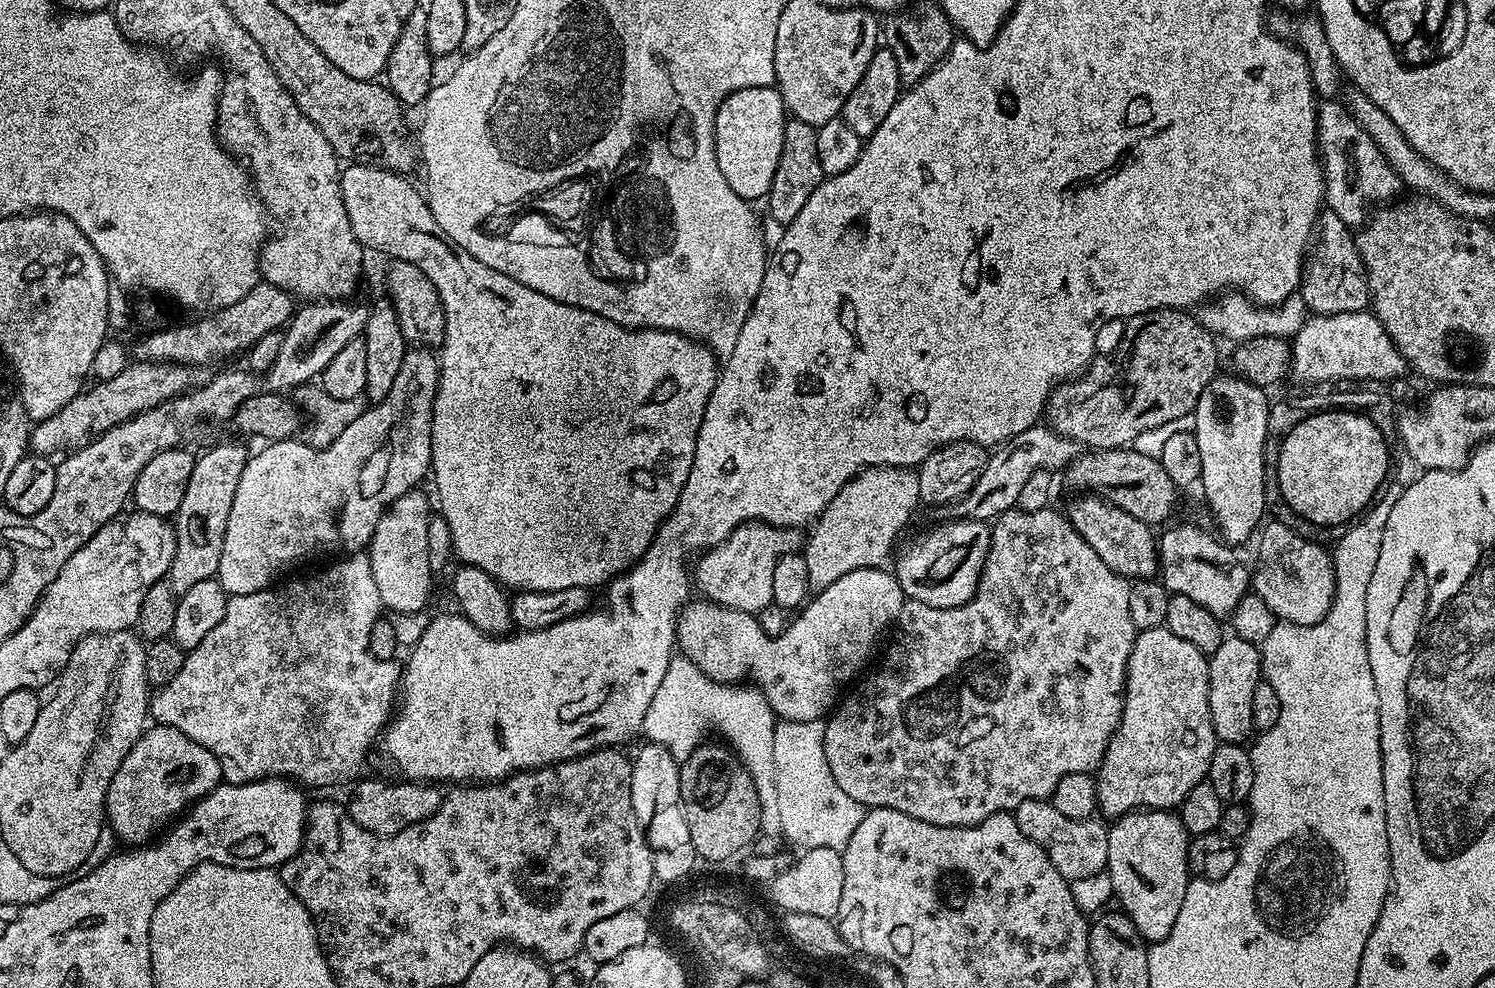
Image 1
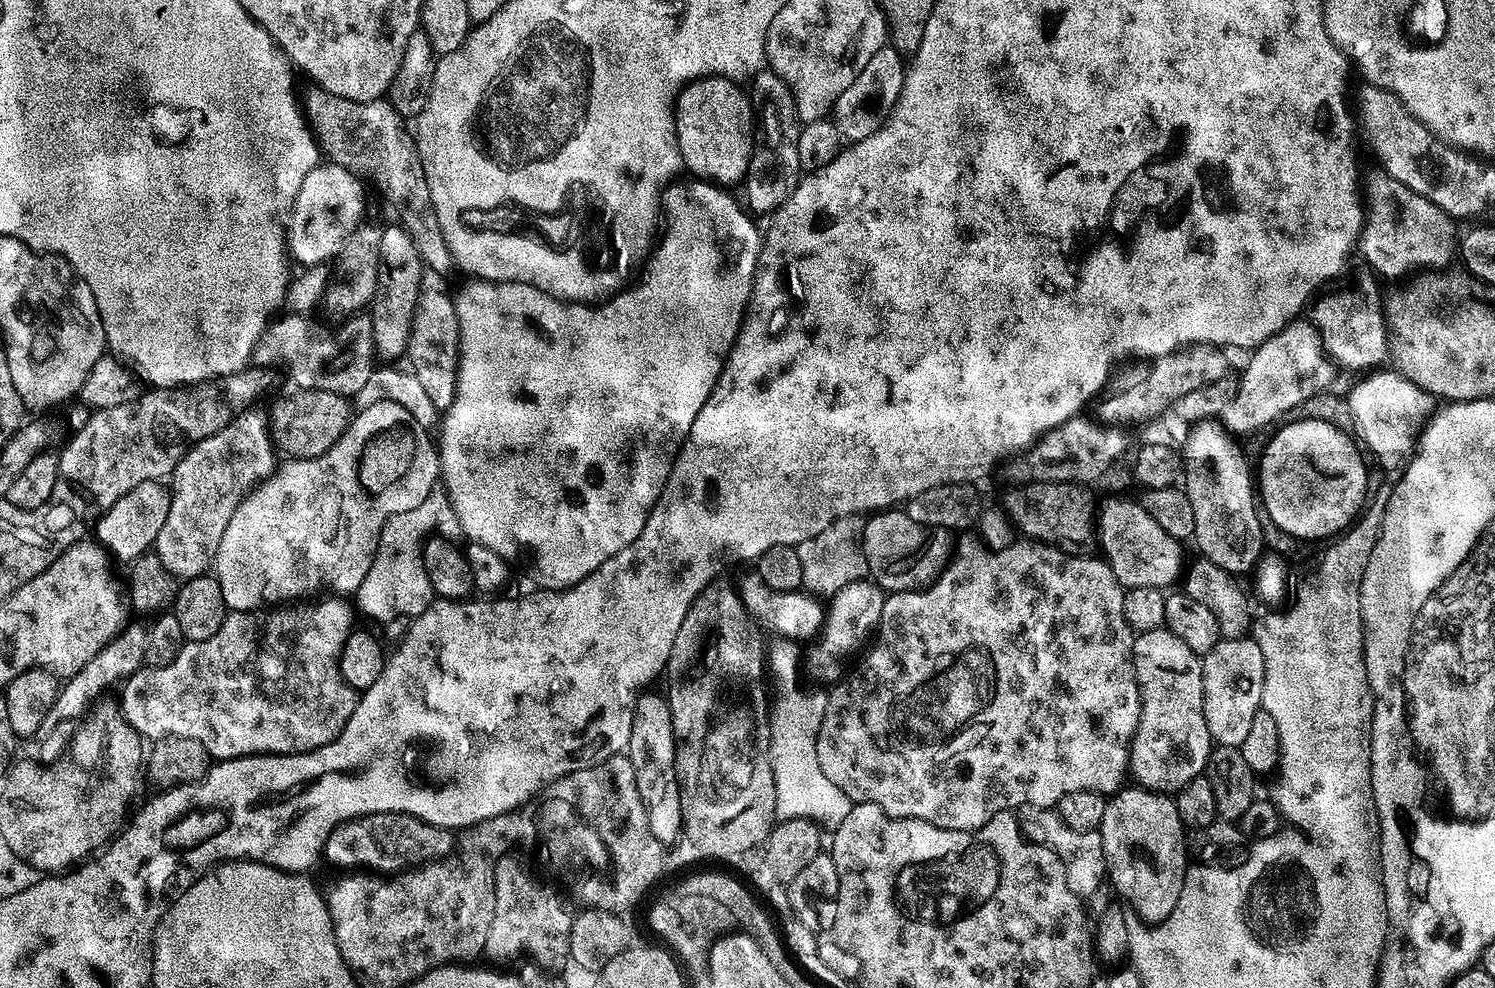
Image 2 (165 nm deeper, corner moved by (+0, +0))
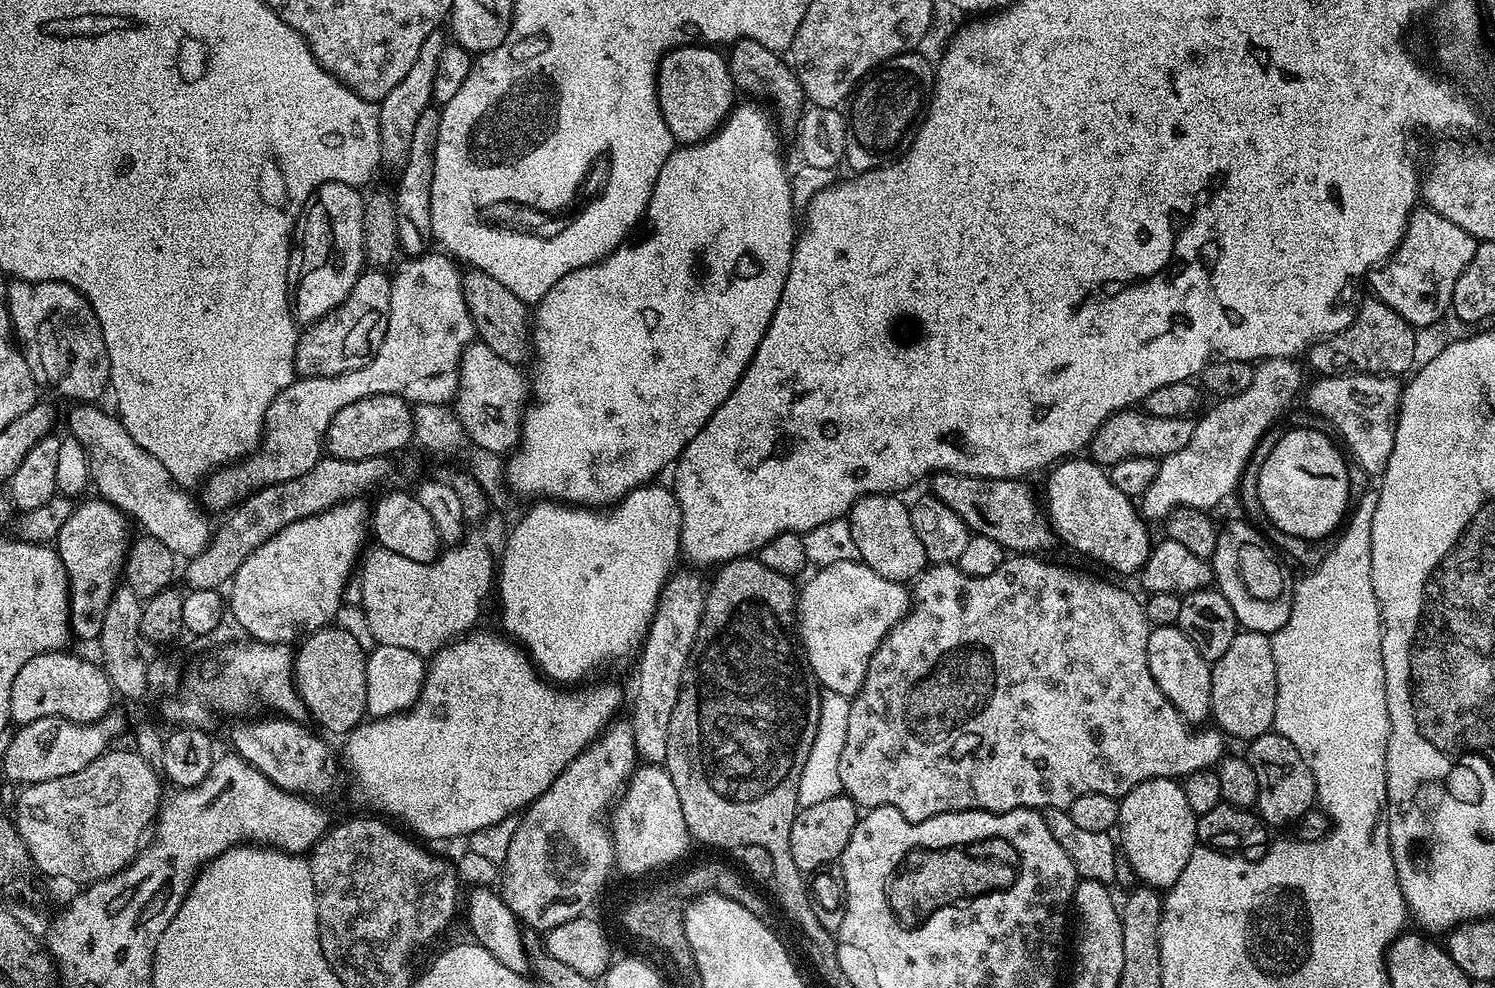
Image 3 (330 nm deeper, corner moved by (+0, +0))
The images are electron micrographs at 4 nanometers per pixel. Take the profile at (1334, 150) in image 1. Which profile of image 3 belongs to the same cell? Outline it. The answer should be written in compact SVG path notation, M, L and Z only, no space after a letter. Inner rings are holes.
M1420 206L1413 211L1408 218L1408 225L1404 231L1404 237L1400 239L1400 245L1395 252L1388 257L1383 265L1384 280L1376 280L1372 284L1375 299L1381 300L1386 306L1390 306L1402 317L1405 322L1411 324L1417 330L1428 328L1443 318L1452 307L1452 295L1454 294L1454 282L1458 282L1458 274L1466 270L1470 258L1474 258L1477 240L1462 226L1454 226L1450 218L1442 218L1433 208Z

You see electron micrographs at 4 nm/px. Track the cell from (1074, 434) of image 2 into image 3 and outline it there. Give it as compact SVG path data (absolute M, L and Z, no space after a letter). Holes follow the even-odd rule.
M1142 410L1116 412L1092 435L1091 459L1101 466L1111 466L1126 458L1150 458L1159 461L1170 454L1178 454L1196 429L1196 420L1187 416L1154 418Z

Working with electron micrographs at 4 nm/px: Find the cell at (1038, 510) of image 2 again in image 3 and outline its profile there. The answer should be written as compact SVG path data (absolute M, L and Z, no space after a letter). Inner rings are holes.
M934 472L931 495L941 500L975 535L993 539L1012 554L1044 554L1054 541L1048 517L1036 509L1036 500L1023 479L991 480L957 472Z

